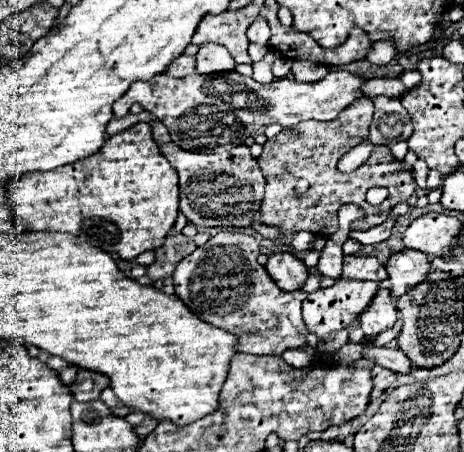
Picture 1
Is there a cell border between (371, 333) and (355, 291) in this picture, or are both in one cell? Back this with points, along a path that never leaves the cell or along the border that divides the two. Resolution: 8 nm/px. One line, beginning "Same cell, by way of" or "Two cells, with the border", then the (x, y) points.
Two cells, with the border (359, 319), (365, 307), (368, 307), (368, 304), (372, 302), (373, 295), (383, 285)

